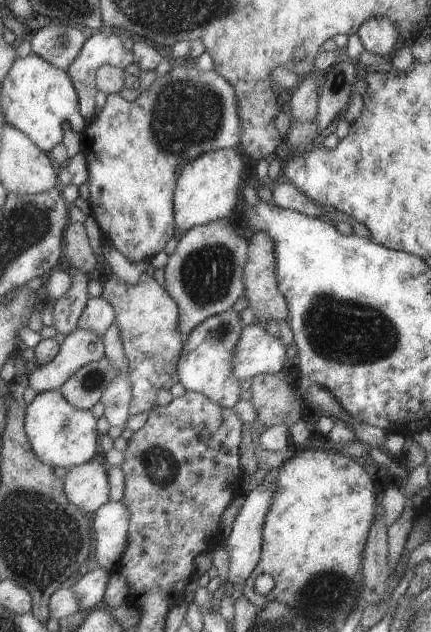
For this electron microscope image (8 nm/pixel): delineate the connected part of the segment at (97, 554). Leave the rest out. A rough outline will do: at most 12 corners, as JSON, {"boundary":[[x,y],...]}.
{"boundary":[[121,501],[93,513],[92,558],[115,570],[130,514]]}

